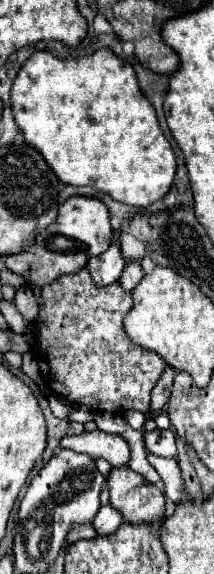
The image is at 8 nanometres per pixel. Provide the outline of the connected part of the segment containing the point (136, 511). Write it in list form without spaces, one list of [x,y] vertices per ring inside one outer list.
[[[113,468],[107,486],[111,492],[111,506],[121,512],[123,520],[131,524],[163,524],[165,494],[149,484],[131,468]]]

